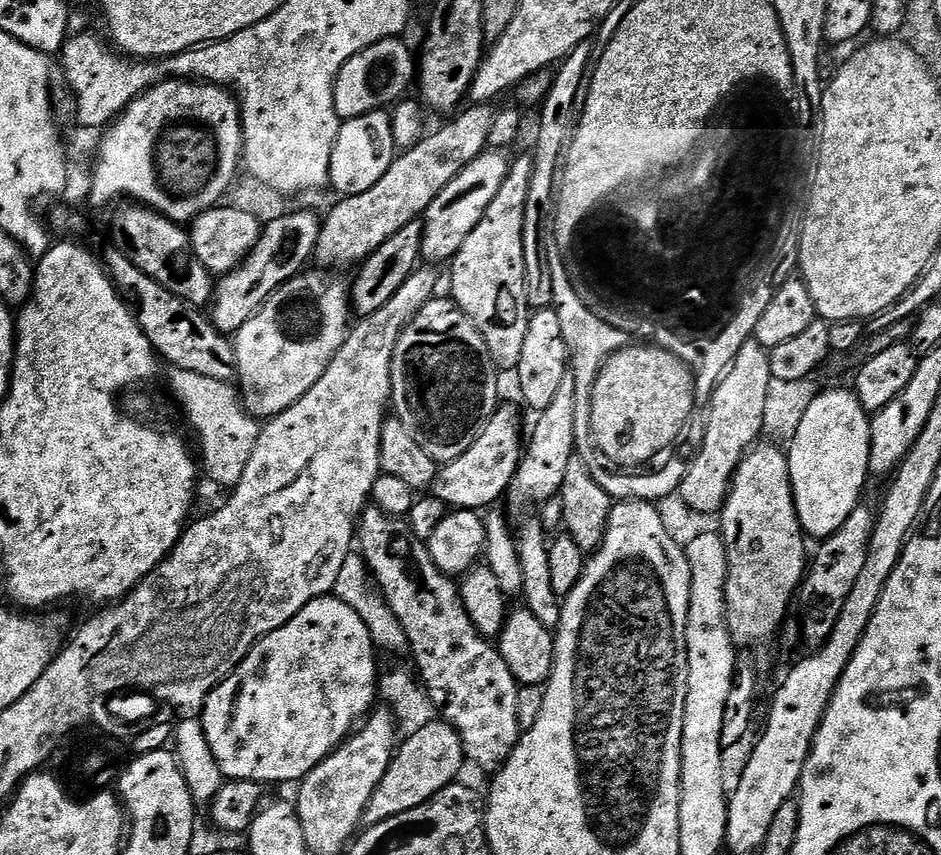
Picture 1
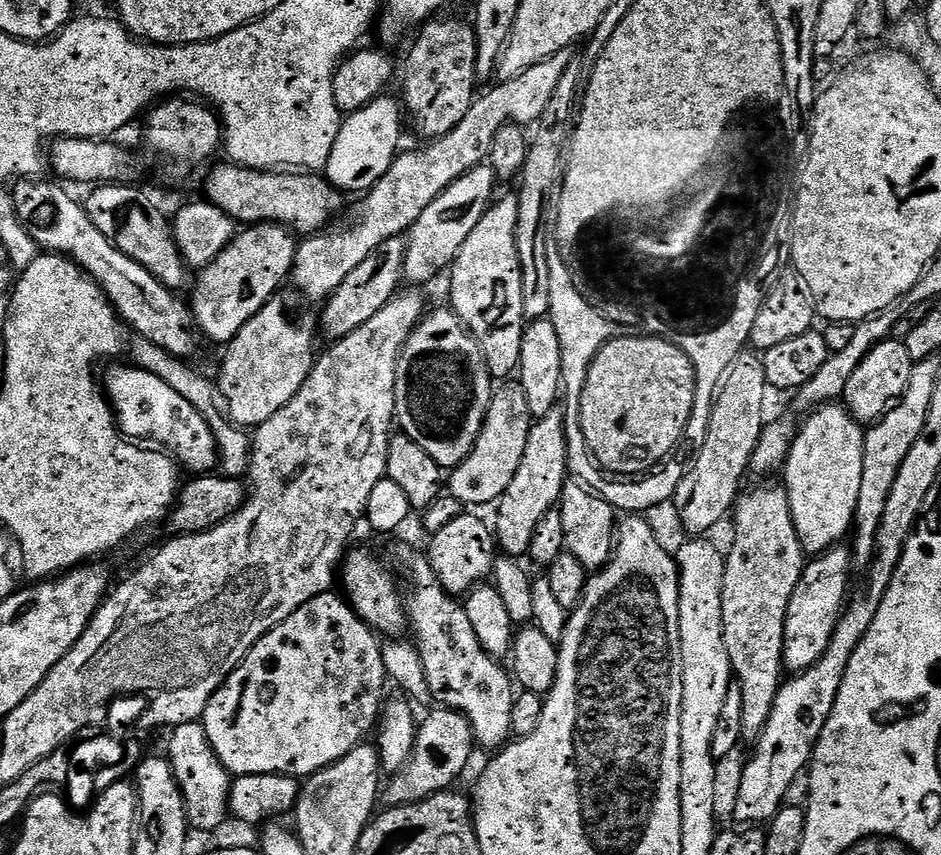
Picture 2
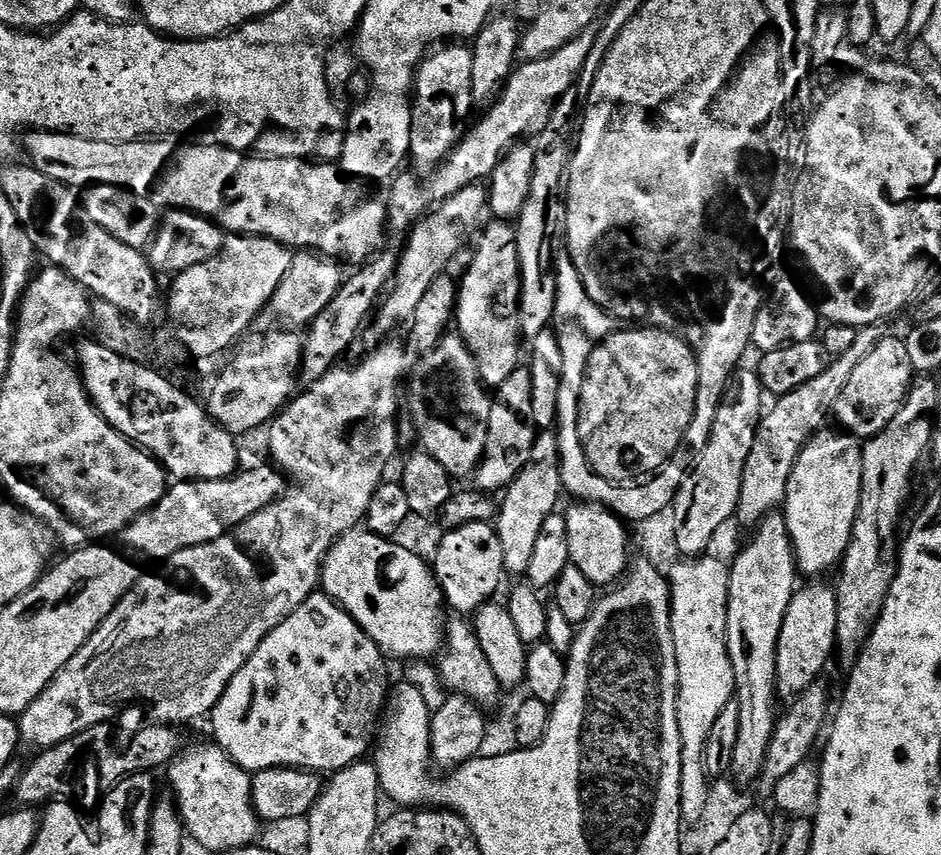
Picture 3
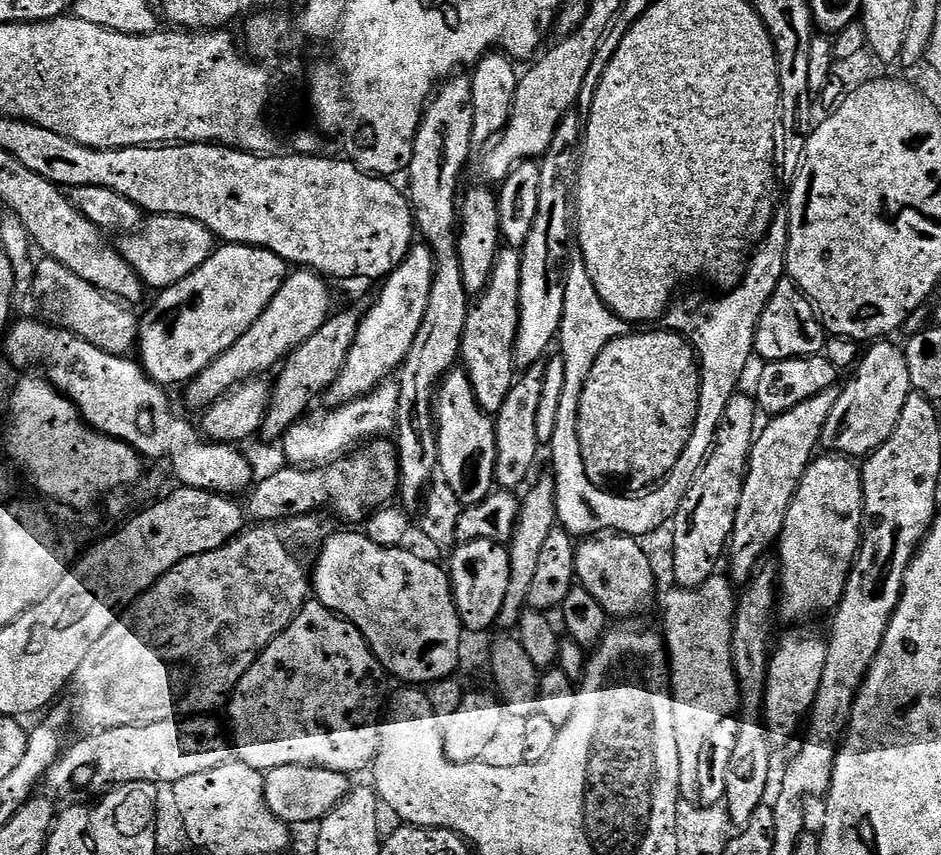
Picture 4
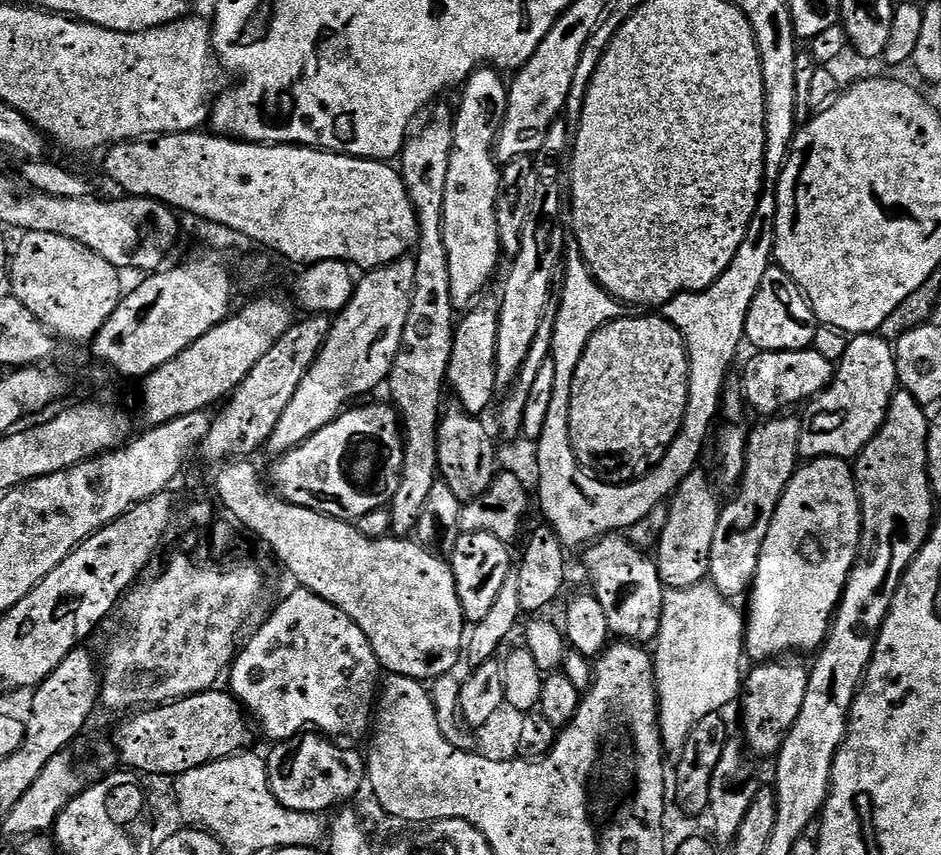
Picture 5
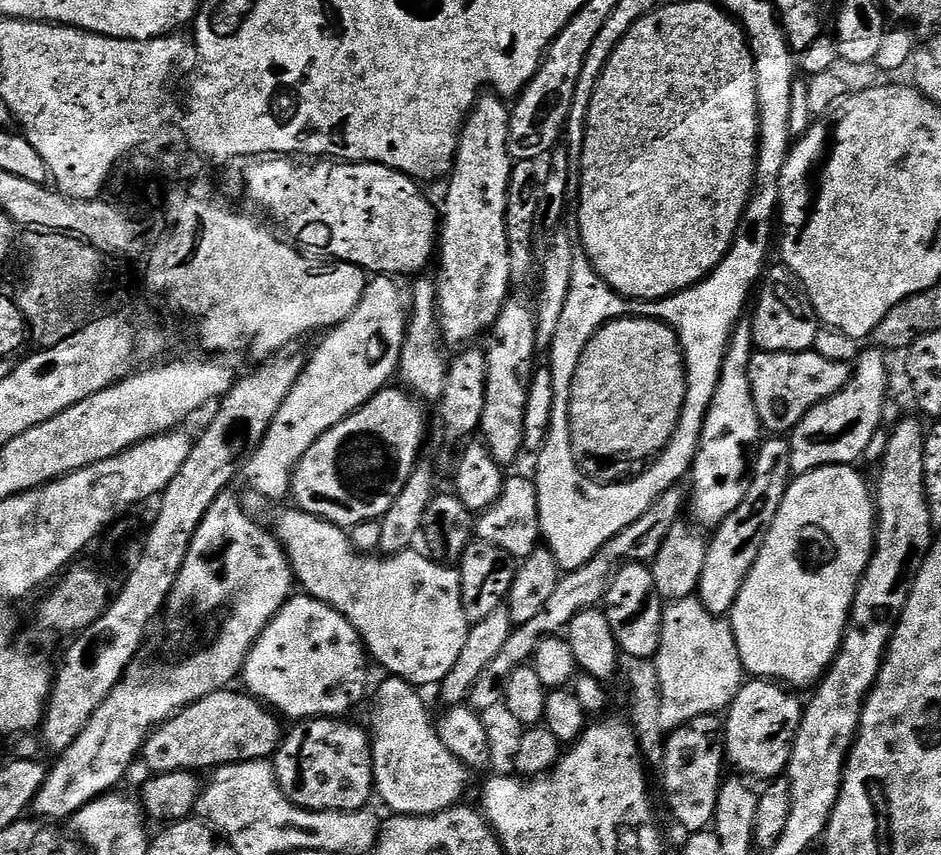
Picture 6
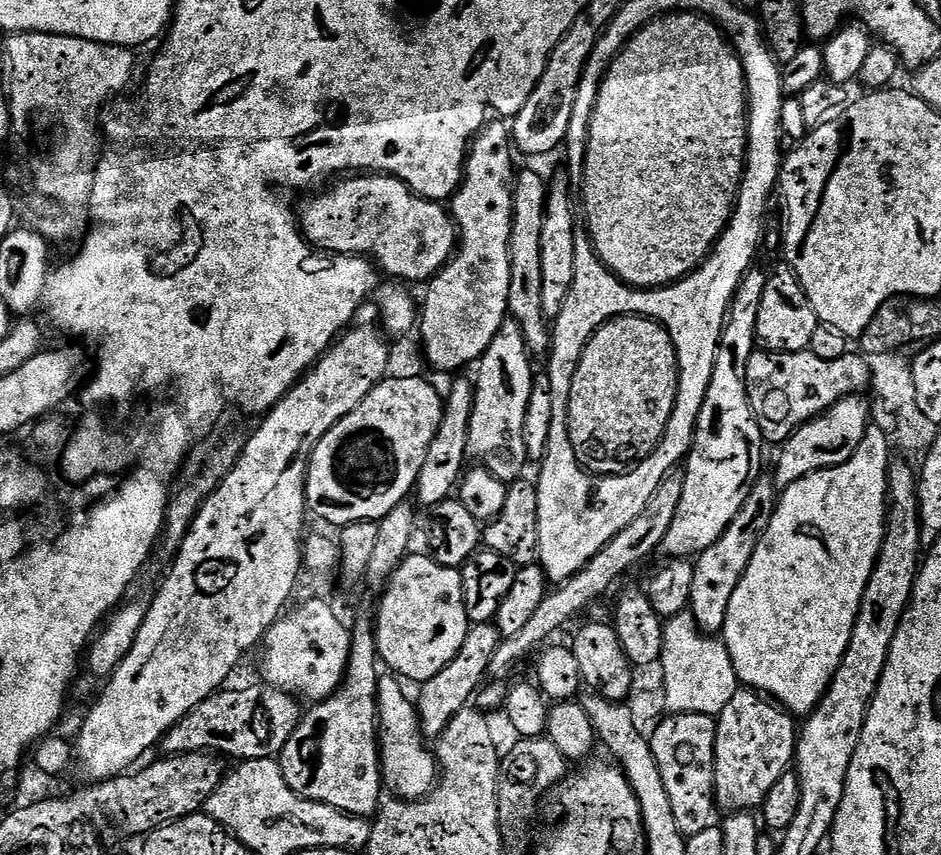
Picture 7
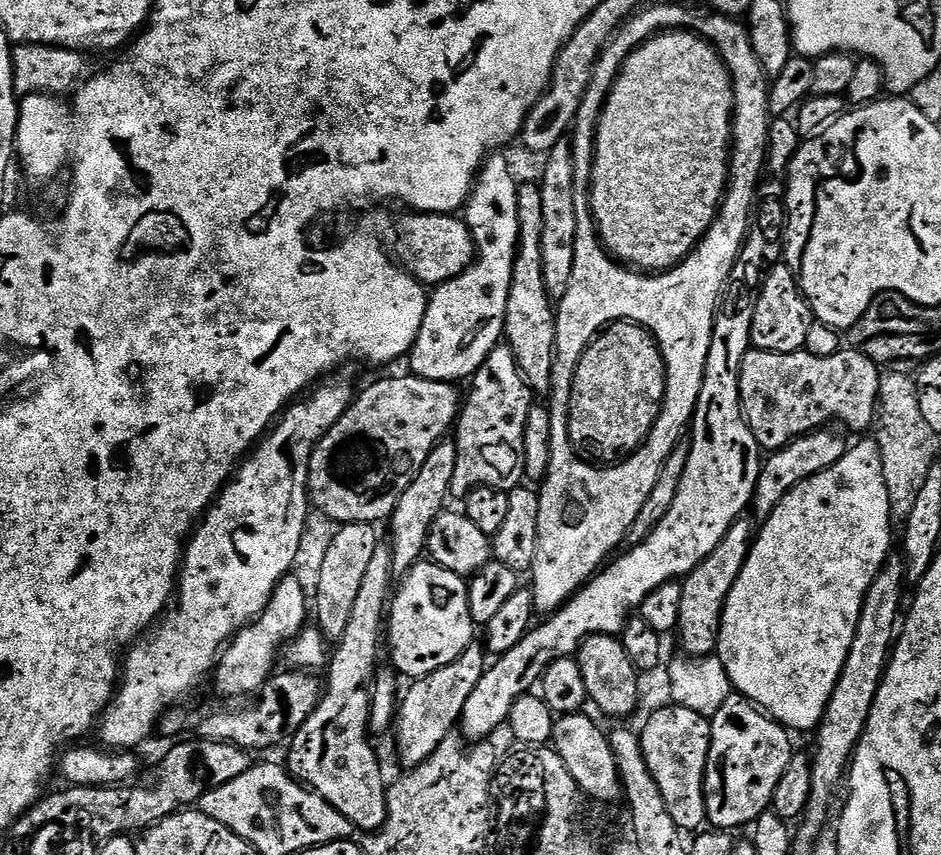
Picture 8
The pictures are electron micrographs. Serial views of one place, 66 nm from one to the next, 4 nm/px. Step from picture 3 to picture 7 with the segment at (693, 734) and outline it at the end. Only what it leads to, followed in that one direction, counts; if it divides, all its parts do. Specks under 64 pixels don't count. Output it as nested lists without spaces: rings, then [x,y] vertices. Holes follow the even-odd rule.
[[[691,611],[664,621],[664,649],[660,655],[660,663],[665,671],[666,706],[669,713],[693,712],[715,717],[722,710],[726,710],[726,702],[730,702],[730,698],[734,698],[734,694],[738,691],[734,662],[730,662],[730,654],[723,639],[701,629]]]

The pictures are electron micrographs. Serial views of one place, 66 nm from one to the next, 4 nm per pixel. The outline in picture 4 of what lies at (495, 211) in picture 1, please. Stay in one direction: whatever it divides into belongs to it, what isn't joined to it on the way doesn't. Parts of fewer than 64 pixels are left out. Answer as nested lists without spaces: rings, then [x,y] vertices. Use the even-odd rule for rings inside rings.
[[[504,246],[497,251],[488,281],[477,295],[481,296],[477,300],[475,297],[469,307],[460,335],[459,363],[468,375],[481,410],[489,414],[496,413],[514,383],[512,364],[514,365],[516,326],[520,317],[520,257],[521,253],[515,247]]]

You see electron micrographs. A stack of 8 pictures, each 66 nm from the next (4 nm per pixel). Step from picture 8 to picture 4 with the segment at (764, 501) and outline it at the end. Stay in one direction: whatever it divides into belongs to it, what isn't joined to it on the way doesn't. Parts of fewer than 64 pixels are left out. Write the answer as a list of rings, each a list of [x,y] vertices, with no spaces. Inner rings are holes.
[[[877,339],[865,347],[869,347],[865,352],[863,349],[854,365],[856,373],[845,382],[844,389],[834,396],[832,409],[822,429],[823,443],[836,444],[835,451],[849,458],[867,457],[890,436],[894,426],[898,426],[906,398],[914,392],[903,347],[888,340],[891,339]]]

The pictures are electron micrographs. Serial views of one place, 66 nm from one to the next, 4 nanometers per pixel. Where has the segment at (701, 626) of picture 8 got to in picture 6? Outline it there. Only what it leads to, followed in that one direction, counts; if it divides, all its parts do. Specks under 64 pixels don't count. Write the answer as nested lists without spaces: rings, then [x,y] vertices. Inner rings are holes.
[[[768,438],[756,450],[752,462],[752,471],[748,478],[746,498],[721,524],[716,525],[707,541],[706,566],[702,566],[702,578],[698,589],[698,599],[711,613],[718,617],[727,615],[758,554],[764,545],[766,534],[774,522],[774,514],[778,514],[778,506],[782,506],[782,498],[786,494],[790,481],[793,479],[790,466],[790,446],[787,439]]]

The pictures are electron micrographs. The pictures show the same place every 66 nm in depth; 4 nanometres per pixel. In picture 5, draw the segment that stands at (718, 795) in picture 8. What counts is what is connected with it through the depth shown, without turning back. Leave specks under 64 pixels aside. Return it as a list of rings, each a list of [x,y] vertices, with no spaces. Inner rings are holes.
[[[788,662],[757,663],[753,667],[756,669],[742,680],[738,704],[744,707],[744,736],[748,739],[747,747],[757,757],[772,758],[779,753],[798,718],[798,710],[802,710],[802,702],[806,702],[809,669],[800,664],[784,663]]]

